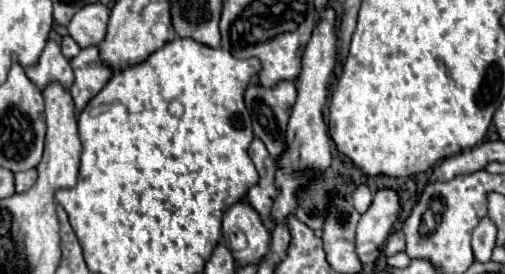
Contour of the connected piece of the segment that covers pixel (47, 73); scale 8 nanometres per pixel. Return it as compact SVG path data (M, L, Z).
M53 39L47 41L39 61L35 65L29 65L25 73L39 89L45 89L53 81L59 81L65 87L71 87L73 83L73 69L69 65L69 59L61 53L61 47Z

